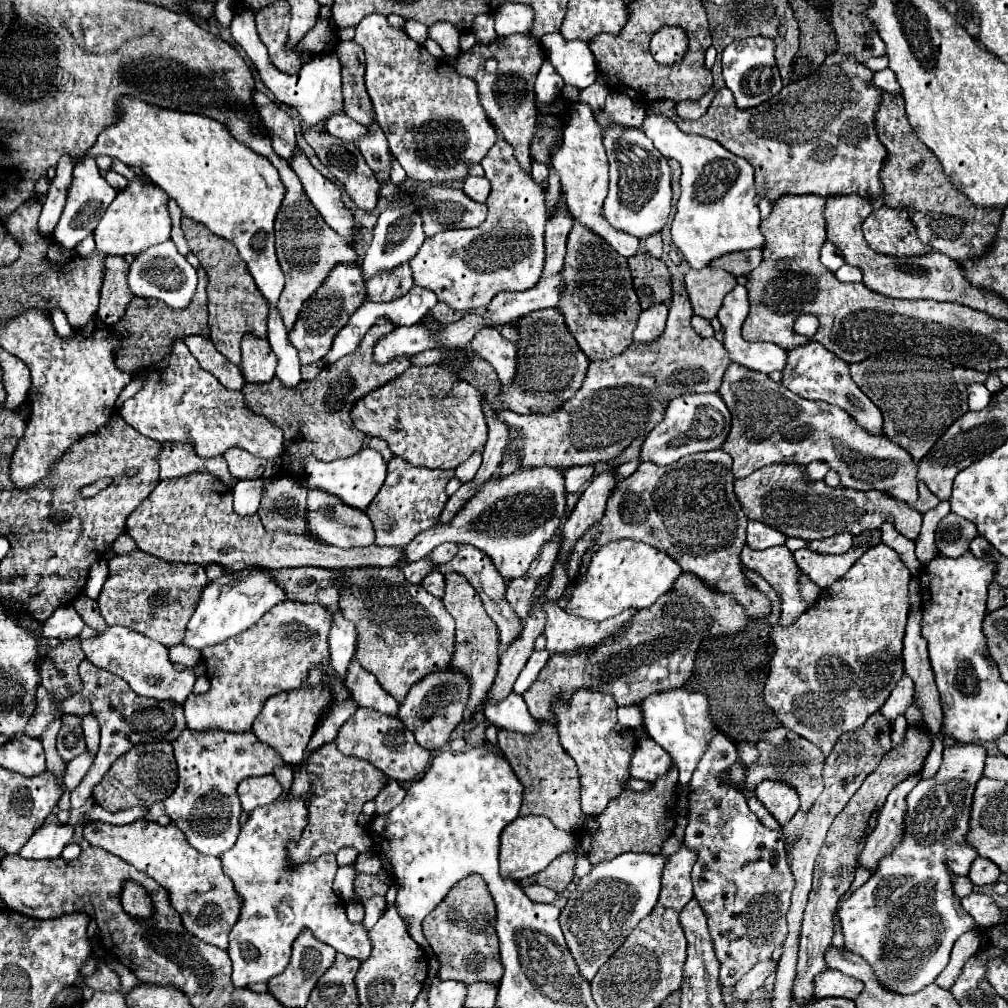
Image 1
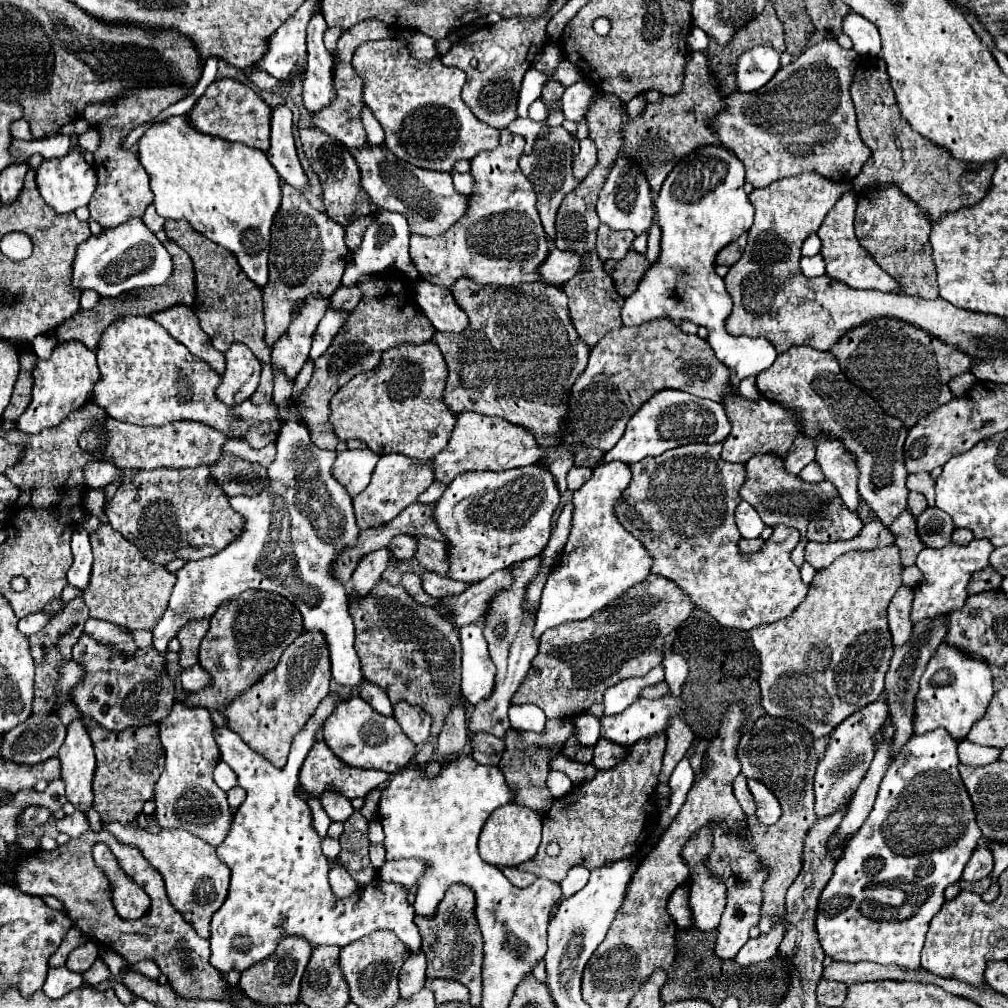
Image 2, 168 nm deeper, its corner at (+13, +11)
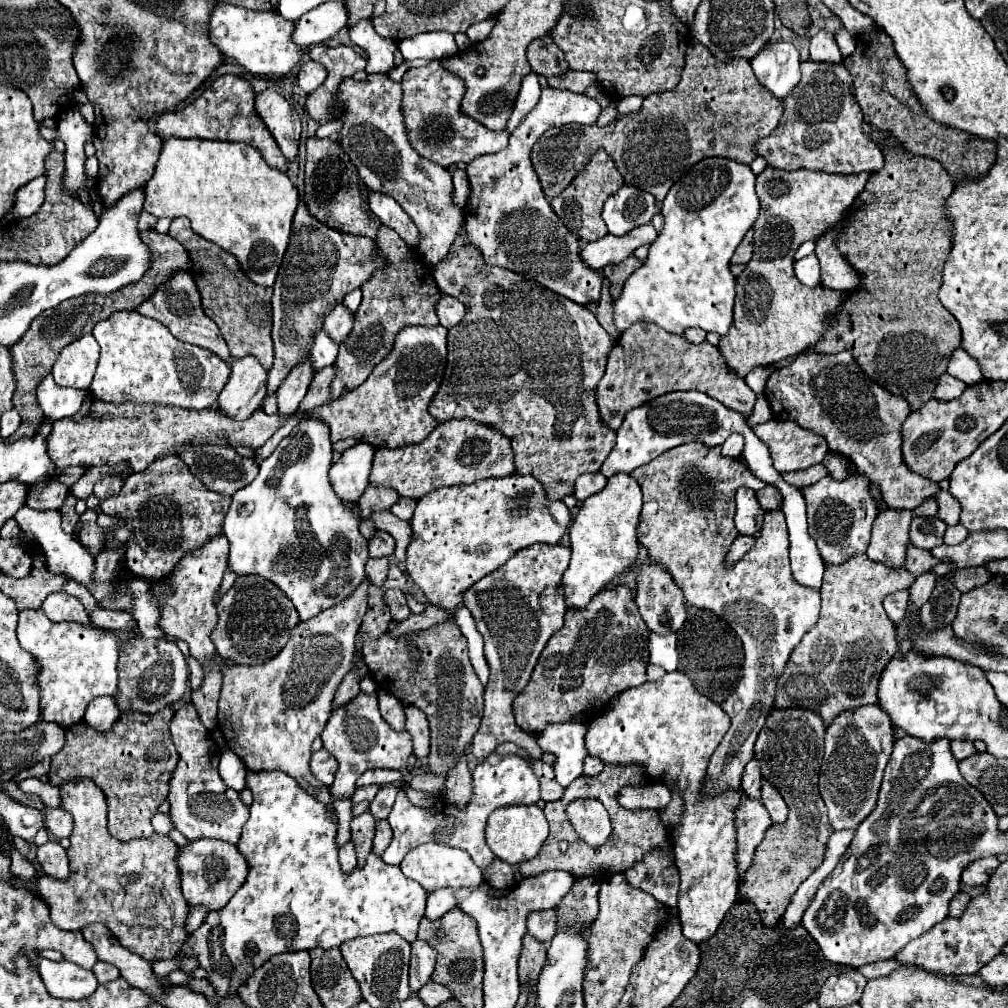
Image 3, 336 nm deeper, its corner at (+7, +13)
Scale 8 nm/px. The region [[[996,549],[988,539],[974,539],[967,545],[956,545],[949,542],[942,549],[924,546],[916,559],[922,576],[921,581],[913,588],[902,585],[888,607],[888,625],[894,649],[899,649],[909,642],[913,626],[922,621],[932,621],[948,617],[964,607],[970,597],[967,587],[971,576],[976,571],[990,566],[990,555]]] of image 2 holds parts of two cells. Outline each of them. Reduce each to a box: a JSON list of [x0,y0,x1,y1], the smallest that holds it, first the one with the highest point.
[[910,539,996,624],[888,585,914,649]]

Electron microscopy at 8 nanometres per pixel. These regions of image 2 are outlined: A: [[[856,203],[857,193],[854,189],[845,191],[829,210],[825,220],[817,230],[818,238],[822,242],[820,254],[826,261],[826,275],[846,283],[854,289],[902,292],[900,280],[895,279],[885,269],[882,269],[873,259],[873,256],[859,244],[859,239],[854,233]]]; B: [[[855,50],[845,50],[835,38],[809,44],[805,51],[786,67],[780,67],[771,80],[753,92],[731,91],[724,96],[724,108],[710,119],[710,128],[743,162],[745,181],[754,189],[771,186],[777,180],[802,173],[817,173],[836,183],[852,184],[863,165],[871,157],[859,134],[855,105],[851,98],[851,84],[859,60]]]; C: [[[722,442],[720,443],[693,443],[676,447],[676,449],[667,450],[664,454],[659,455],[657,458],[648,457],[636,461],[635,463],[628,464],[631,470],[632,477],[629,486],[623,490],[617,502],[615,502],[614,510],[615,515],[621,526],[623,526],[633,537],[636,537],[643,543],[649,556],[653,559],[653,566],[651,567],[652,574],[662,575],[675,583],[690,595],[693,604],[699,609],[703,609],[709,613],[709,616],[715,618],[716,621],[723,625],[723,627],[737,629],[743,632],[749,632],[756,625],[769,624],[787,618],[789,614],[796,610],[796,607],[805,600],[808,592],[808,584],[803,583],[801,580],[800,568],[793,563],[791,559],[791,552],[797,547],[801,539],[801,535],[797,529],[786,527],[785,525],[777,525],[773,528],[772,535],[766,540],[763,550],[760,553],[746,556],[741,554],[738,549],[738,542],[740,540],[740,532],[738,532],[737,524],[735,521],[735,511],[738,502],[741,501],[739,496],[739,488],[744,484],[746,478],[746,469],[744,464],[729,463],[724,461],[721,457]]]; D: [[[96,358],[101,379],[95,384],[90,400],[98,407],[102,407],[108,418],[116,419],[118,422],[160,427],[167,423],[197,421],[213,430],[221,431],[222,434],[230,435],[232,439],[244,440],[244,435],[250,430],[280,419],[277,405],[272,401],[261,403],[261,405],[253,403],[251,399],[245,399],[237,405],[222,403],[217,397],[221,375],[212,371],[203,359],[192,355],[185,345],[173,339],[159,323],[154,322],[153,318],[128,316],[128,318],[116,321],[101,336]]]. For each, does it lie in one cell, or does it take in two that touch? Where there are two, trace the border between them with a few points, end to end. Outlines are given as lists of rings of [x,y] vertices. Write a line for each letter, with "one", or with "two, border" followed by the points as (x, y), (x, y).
A: one
B: one
C: one
D: one

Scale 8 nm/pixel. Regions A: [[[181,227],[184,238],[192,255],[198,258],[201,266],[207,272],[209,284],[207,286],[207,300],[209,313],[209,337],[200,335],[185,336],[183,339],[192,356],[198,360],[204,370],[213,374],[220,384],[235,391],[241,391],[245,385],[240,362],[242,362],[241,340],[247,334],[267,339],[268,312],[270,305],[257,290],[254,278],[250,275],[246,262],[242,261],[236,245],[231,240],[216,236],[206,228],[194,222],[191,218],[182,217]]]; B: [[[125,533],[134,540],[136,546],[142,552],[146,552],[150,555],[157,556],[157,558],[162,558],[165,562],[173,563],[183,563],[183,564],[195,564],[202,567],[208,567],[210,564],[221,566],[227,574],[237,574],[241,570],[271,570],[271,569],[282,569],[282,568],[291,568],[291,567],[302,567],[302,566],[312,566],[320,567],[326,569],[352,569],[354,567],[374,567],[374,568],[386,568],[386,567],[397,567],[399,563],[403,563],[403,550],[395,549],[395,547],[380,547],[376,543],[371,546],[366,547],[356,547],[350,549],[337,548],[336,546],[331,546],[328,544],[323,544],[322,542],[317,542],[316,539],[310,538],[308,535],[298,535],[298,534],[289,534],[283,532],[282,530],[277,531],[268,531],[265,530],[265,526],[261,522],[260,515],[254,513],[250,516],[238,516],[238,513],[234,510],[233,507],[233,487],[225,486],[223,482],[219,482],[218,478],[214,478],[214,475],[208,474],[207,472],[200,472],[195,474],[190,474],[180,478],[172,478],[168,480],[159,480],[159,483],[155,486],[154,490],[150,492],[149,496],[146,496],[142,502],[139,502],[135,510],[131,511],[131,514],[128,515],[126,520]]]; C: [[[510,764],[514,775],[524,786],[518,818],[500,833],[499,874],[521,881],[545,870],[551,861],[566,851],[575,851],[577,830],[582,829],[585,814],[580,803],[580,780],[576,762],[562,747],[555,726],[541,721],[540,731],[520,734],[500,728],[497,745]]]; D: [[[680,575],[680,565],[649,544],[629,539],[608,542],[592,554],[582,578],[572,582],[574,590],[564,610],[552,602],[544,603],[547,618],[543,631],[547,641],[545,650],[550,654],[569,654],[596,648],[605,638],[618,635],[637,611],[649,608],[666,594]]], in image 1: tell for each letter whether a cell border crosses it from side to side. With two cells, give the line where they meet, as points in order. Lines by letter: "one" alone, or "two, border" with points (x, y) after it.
A: two, border (209, 337), (213, 345), (238, 367)
B: one
C: two, border (519, 815), (544, 815), (561, 829), (574, 833)
D: two, border (564, 610), (592, 621), (602, 621), (623, 609), (633, 608), (636, 611)

